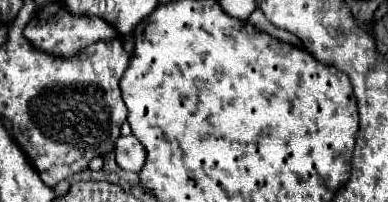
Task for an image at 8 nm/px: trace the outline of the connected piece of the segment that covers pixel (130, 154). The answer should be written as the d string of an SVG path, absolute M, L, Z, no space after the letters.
M134 135L120 137L120 139L116 141L114 153L116 153L116 163L118 163L122 169L126 169L126 171L138 173L138 169L142 169L142 165L144 165L146 153L144 153L142 143L140 143Z

